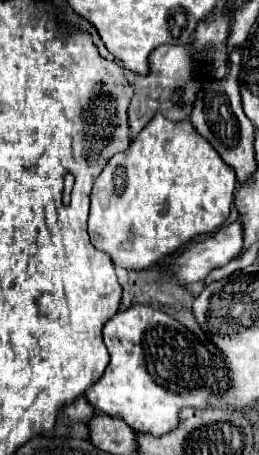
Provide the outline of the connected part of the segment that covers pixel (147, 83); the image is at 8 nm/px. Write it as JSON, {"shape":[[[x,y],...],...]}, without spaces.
{"shape":[[[162,45],[150,53],[150,73],[146,77],[136,77],[134,97],[128,107],[128,125],[136,135],[154,117],[154,113],[166,113],[172,121],[182,121],[190,117],[190,107],[194,105],[202,83],[194,75],[194,61],[190,59],[188,45]]]}

